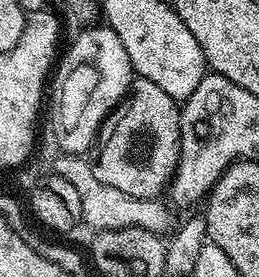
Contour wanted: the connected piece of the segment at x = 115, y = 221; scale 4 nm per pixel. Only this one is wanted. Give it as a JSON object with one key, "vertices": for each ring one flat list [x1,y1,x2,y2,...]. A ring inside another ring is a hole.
{"vertices":[[69,154,59,155,60,158,54,162,53,173,62,176,67,182,71,183,76,189,76,194,80,195,82,221,85,227,90,227,91,231,102,231,104,229,120,228,142,228,149,232,159,234,165,233,172,218,171,209,161,200,132,198,130,194,121,193,113,186,105,185,94,176,93,165,82,156,71,156]]}

